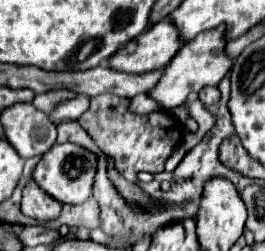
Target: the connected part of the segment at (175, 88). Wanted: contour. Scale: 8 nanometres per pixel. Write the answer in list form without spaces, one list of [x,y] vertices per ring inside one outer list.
[[[220,25],[220,29],[198,33],[194,39],[184,43],[180,47],[180,51],[176,53],[176,57],[164,69],[164,77],[162,77],[162,81],[158,81],[156,89],[152,89],[150,97],[154,101],[158,101],[164,109],[174,109],[186,101],[188,93],[200,91],[206,85],[218,85],[234,63],[226,53],[224,31],[226,31],[226,25]]]

